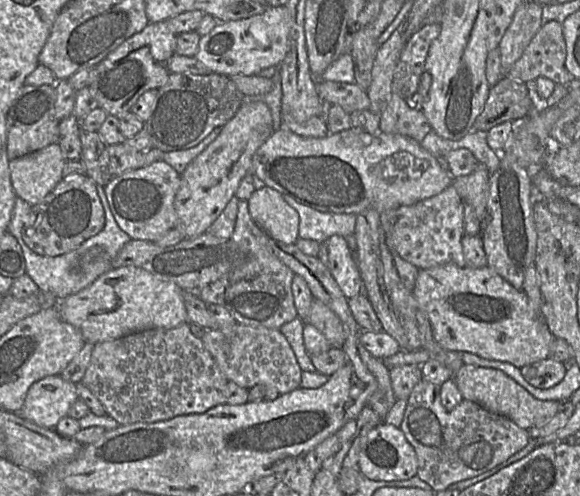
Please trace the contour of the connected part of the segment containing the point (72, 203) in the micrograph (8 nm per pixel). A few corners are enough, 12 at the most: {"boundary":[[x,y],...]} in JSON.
{"boundary":[[86,174],[62,178],[21,230],[40,256],[76,250],[105,213]]}

